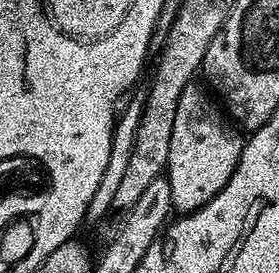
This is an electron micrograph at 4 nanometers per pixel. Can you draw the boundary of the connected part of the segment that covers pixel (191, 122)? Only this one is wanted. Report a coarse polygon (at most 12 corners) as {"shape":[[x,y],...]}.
{"shape":[[211,93],[180,94],[165,175],[189,214],[228,186],[243,133]]}

